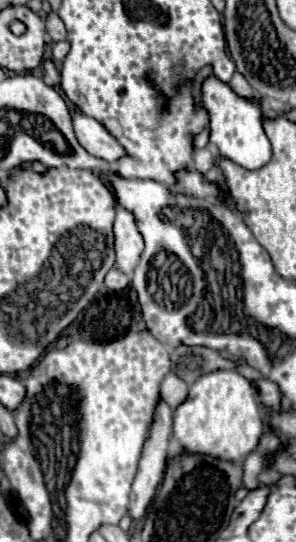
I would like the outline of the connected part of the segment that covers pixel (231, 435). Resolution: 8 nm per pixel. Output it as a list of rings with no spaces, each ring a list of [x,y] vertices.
[[[220,370],[200,376],[200,380],[190,386],[186,400],[174,410],[172,438],[190,454],[242,462],[256,448],[262,432],[264,422],[254,398],[254,388],[250,380],[236,370]]]

